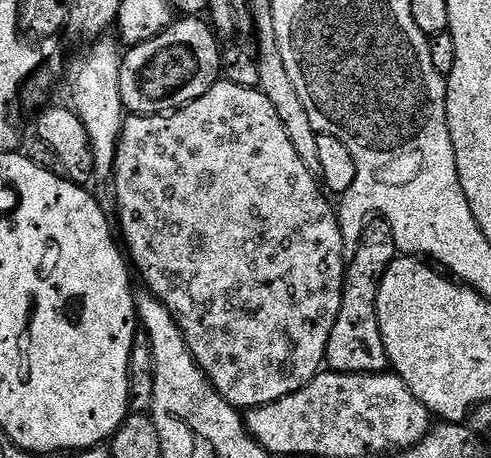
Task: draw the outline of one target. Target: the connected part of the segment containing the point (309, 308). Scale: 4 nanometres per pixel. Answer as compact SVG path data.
M219 80L215 82L212 88L208 88L208 92L204 92L204 96L200 96L186 106L182 106L178 110L172 110L168 114L130 114L123 121L122 131L118 137L118 151L116 152L114 173L112 175L113 182L114 198L118 201L118 222L122 225L120 238L124 243L125 253L128 255L137 277L139 274L142 277L143 284L146 285L143 287L153 294L155 298L160 299L164 304L164 308L168 308L168 312L172 312L172 316L176 320L176 324L180 328L180 332L184 336L196 364L206 373L208 380L216 388L216 392L220 392L220 396L224 396L224 400L228 400L230 405L239 411L253 410L256 406L272 404L276 400L304 388L320 373L326 360L328 340L332 336L332 328L336 324L336 316L340 312L340 304L342 303L342 289L344 288L346 267L348 265L344 258L344 240L341 238L340 224L338 223L335 207L332 204L330 207L329 200L331 201L331 199L324 193L319 179L312 172L308 172L308 168L304 165L304 160L300 160L300 156L296 153L296 148L292 148L292 140L288 140L288 132L284 132L284 124L280 124L280 116L276 116L276 108L272 108L272 104L268 104L268 96L264 96L259 89L240 88L240 84Z

